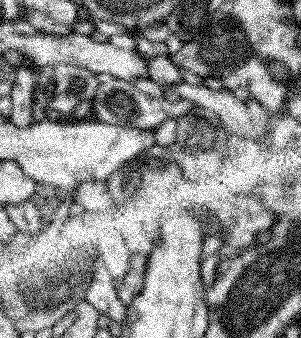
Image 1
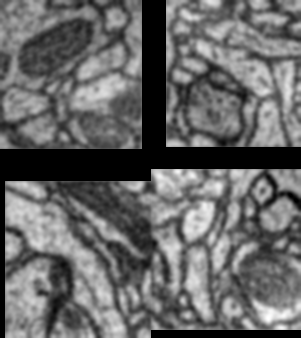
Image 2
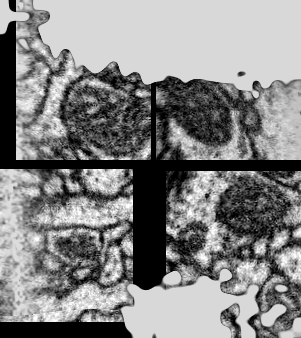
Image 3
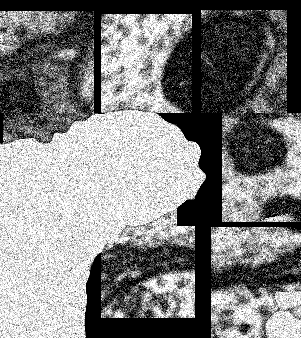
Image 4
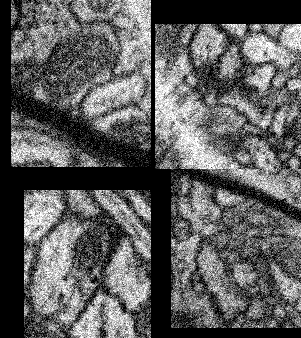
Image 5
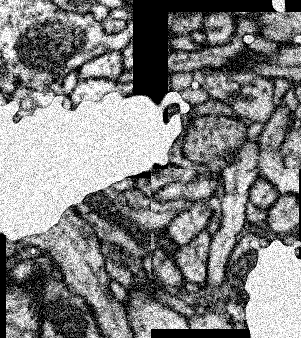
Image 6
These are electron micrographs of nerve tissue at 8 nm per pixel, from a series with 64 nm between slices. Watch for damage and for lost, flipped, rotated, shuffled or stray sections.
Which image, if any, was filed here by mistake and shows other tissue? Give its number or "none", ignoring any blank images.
4

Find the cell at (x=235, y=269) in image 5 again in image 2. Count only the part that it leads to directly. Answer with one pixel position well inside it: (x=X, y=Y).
(x=229, y=306)

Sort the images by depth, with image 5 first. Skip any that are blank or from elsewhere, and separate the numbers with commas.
5, 2, 6, 3, 1

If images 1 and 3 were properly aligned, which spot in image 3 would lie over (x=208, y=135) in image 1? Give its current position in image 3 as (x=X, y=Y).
(x=272, y=298)

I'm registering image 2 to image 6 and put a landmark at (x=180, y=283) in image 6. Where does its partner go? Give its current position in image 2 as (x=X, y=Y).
(x=176, y=290)

